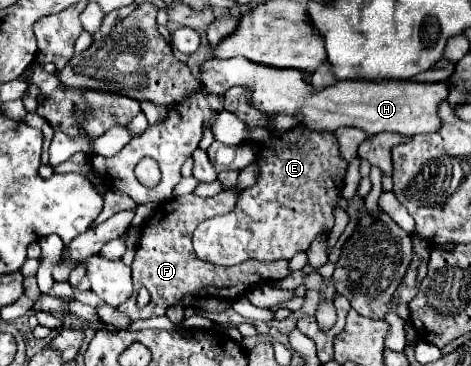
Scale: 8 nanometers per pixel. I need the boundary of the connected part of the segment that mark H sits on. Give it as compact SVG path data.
M210 59L202 65L202 85L218 95L224 95L228 87L244 85L252 87L252 105L260 107L270 115L294 115L302 111L306 125L312 129L334 131L340 127L358 127L368 135L382 131L400 135L434 133L442 127L438 117L438 105L448 97L450 87L446 81L440 83L416 83L416 81L340 81L318 93L312 93L312 85L304 83L300 71L276 71L276 67L256 67L246 59Z

